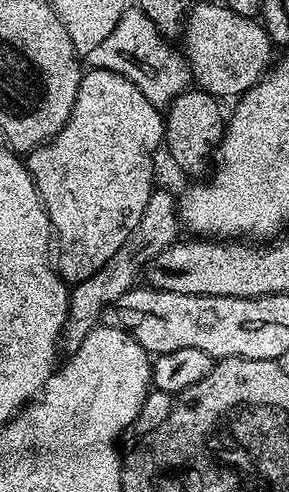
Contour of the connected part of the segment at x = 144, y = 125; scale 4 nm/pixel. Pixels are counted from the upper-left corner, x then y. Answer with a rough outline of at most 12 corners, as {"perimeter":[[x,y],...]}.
{"perimeter":[[89,69],[64,127],[27,151],[62,277],[138,228],[164,114]]}

